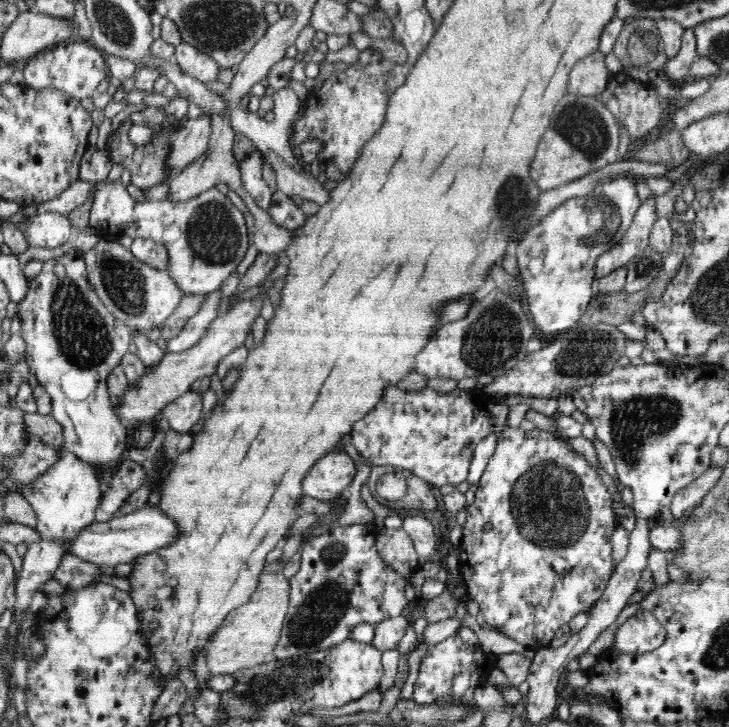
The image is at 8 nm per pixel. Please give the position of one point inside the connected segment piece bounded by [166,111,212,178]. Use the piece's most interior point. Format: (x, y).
(192, 141)

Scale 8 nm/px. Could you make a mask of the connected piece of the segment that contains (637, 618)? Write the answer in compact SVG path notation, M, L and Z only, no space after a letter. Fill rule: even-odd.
M640 609L618 628L612 646L629 655L646 654L664 644L666 632L666 627L651 612Z

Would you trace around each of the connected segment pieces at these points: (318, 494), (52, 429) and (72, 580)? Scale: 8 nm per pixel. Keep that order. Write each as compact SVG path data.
M328 453L308 470L302 491L316 500L331 502L340 498L356 476L356 463L348 453Z
M25 412L23 416L25 432L35 436L42 444L52 448L61 448L63 442L63 428L50 415Z
M66 553L58 568L56 569L53 578L58 580L60 584L65 588L65 590L81 589L82 587L88 586L90 583L98 582L98 578L103 575L100 571L100 566L98 564L92 564L91 562L86 562L77 556Z

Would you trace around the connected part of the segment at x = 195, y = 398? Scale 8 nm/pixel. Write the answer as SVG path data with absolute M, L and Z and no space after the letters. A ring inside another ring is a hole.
M188 391L166 404L161 412L169 422L170 428L181 432L188 433L192 430L192 426L196 424L202 412L202 397L196 391Z

